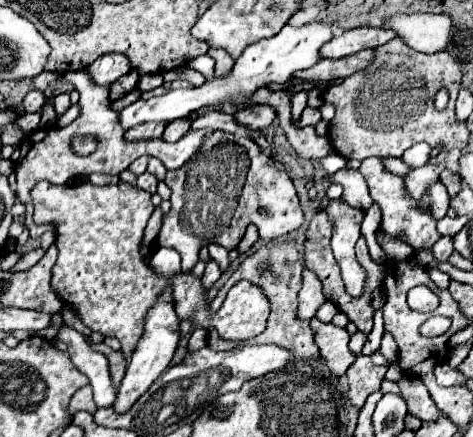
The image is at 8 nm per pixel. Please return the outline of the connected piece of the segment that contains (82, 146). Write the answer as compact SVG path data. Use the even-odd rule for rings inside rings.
M74 138L74 150L78 152L78 154L90 154L92 150L94 150L94 140L92 138Z

